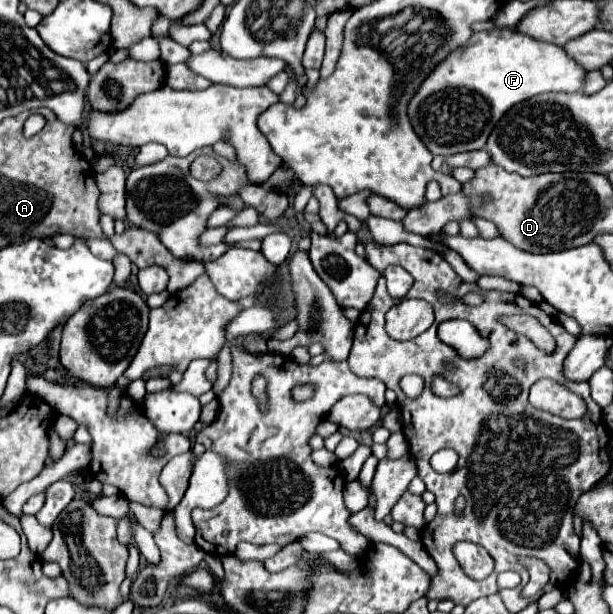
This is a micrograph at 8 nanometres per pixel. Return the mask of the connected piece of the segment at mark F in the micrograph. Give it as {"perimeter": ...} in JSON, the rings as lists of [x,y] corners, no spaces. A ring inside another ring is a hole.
{"perimeter":[[[507,29],[473,33],[469,43],[453,49],[423,79],[409,99],[407,115],[415,133],[433,155],[455,155],[483,149],[497,121],[519,101],[549,91],[579,91],[585,69],[581,69],[557,45],[535,41]]]}

